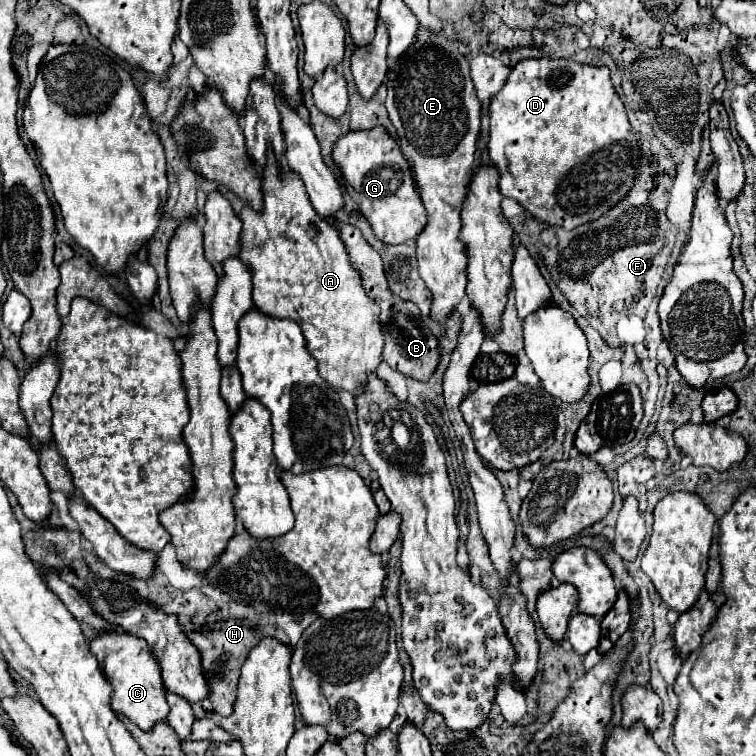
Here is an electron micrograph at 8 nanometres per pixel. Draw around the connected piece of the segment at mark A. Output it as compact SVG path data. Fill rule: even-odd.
M271 148L267 150L267 166L263 168L263 208L257 212L245 204L239 218L243 220L243 252L239 258L251 270L255 308L271 318L295 320L301 326L309 354L317 360L319 376L329 386L343 388L353 396L359 396L359 392L363 392L361 386L367 380L367 372L375 372L381 362L383 332L379 326L379 306L363 290L361 274L349 262L349 254L337 228L315 214L303 180L291 170L281 170Z

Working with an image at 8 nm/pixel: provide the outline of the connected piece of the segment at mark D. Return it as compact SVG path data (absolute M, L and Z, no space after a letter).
M525 58L515 64L503 90L489 104L488 155L493 146L505 148L507 172L500 177L499 192L517 200L527 212L547 224L573 230L583 222L603 216L611 206L625 198L633 184L639 146L627 120L621 98L617 96L607 66L583 66L573 60Z

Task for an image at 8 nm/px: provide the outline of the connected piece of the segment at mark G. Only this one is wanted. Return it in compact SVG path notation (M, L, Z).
M383 126L371 130L349 130L333 146L333 160L341 168L345 188L359 204L363 216L371 222L373 232L385 244L401 244L415 240L425 228L425 206L415 190L409 162L403 158L401 148Z

